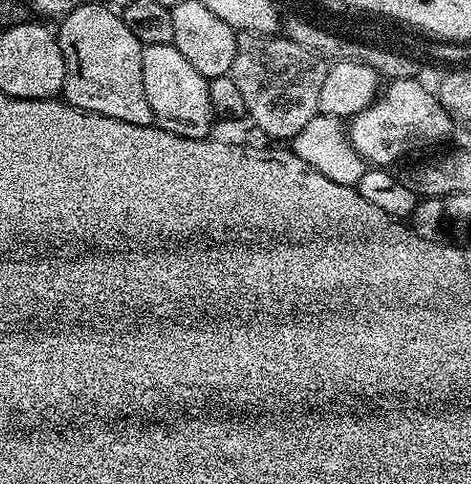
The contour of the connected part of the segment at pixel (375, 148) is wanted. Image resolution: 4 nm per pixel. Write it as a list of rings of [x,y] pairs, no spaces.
[[[418,77],[390,79],[382,87],[379,97],[350,119],[351,147],[372,167],[394,167],[398,158],[414,150],[423,150],[450,136],[453,129],[450,115],[439,102],[436,91],[426,90],[419,81]]]

